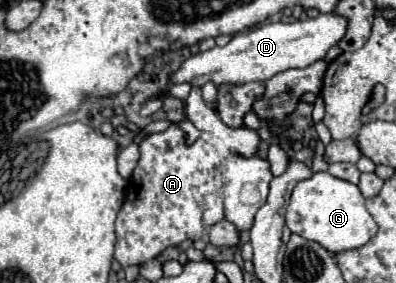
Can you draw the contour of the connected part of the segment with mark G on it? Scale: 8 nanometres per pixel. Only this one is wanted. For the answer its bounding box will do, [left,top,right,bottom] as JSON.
[286,171,378,253]

